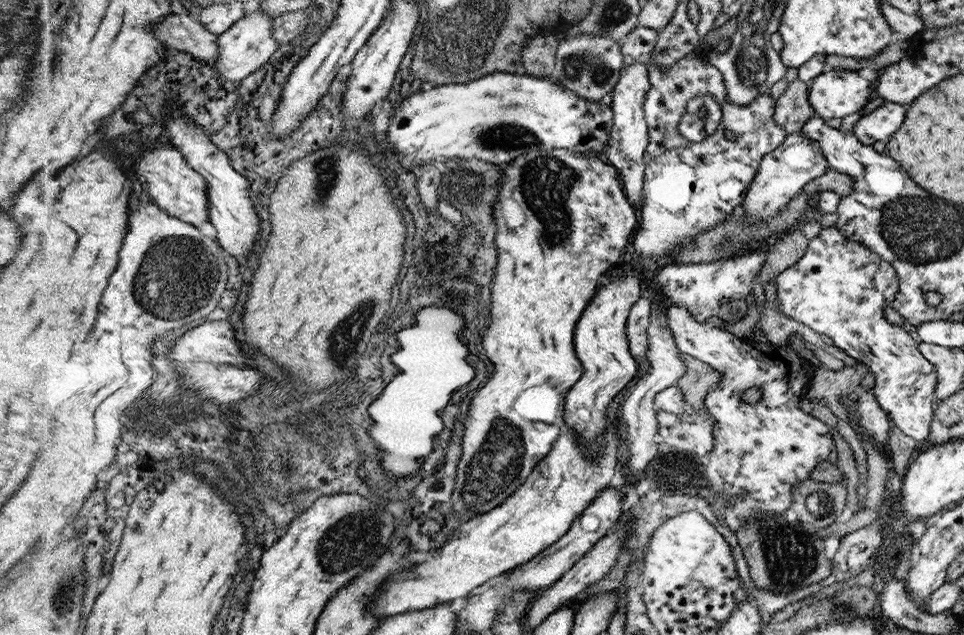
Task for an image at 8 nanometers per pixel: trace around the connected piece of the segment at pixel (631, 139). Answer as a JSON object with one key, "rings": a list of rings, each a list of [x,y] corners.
{"rings":[[[635,62],[624,66],[621,78],[611,92],[613,110],[613,128],[610,133],[609,145],[604,150],[603,158],[610,165],[615,166],[621,173],[623,187],[629,202],[634,206],[642,203],[643,182],[646,165],[643,156],[649,145],[649,130],[645,119],[645,98],[652,84],[650,84],[649,69],[646,62]]]}

